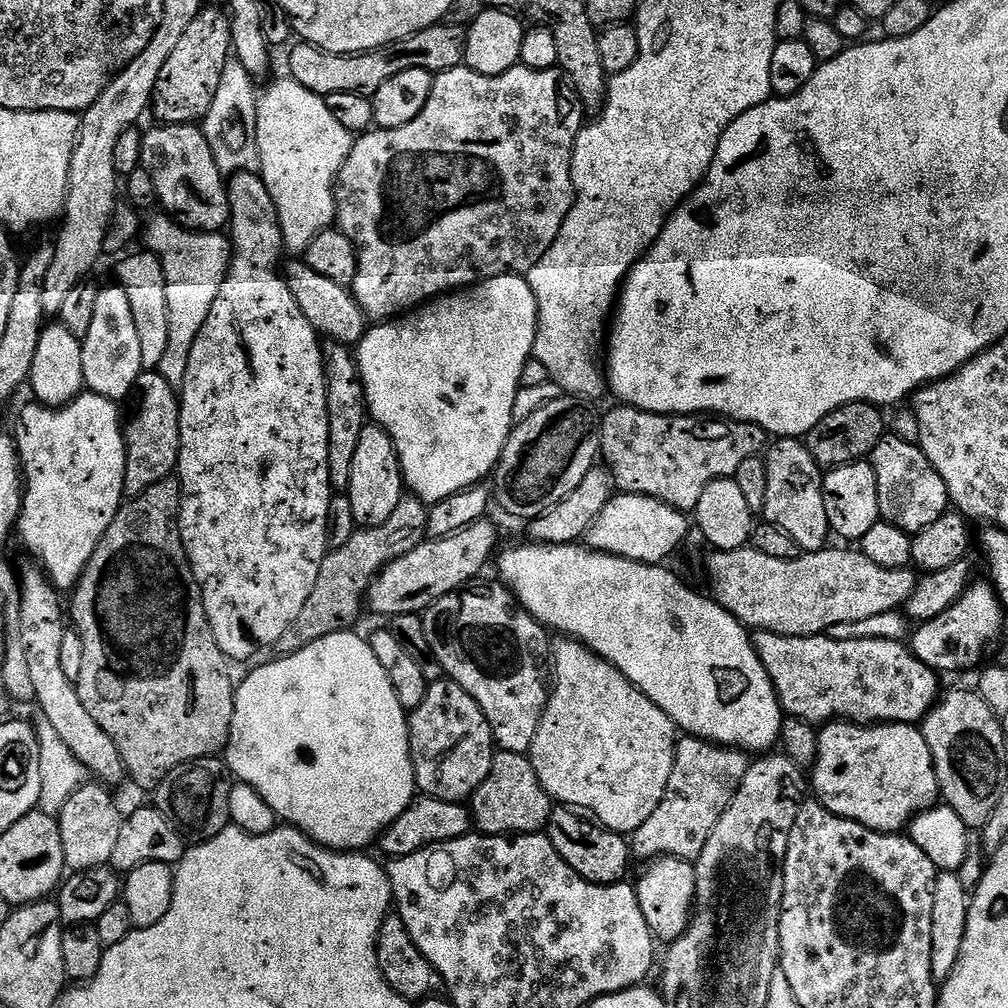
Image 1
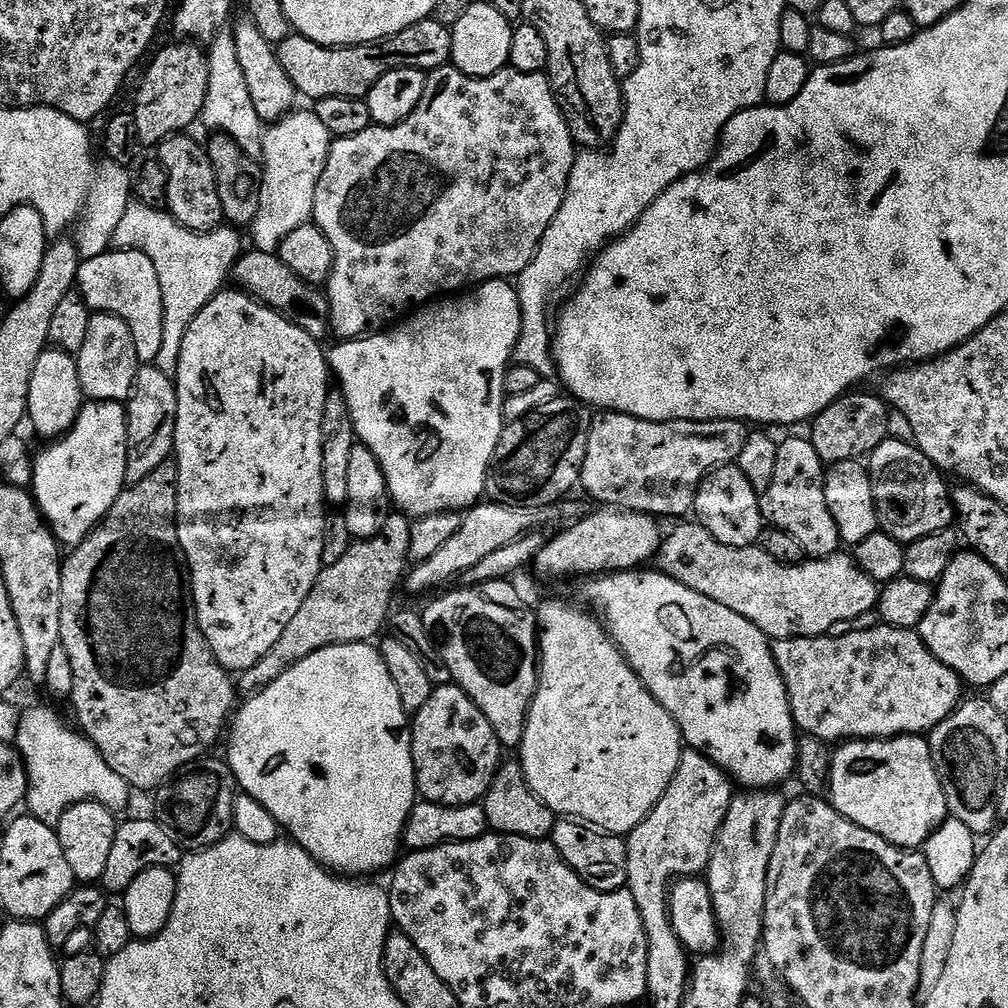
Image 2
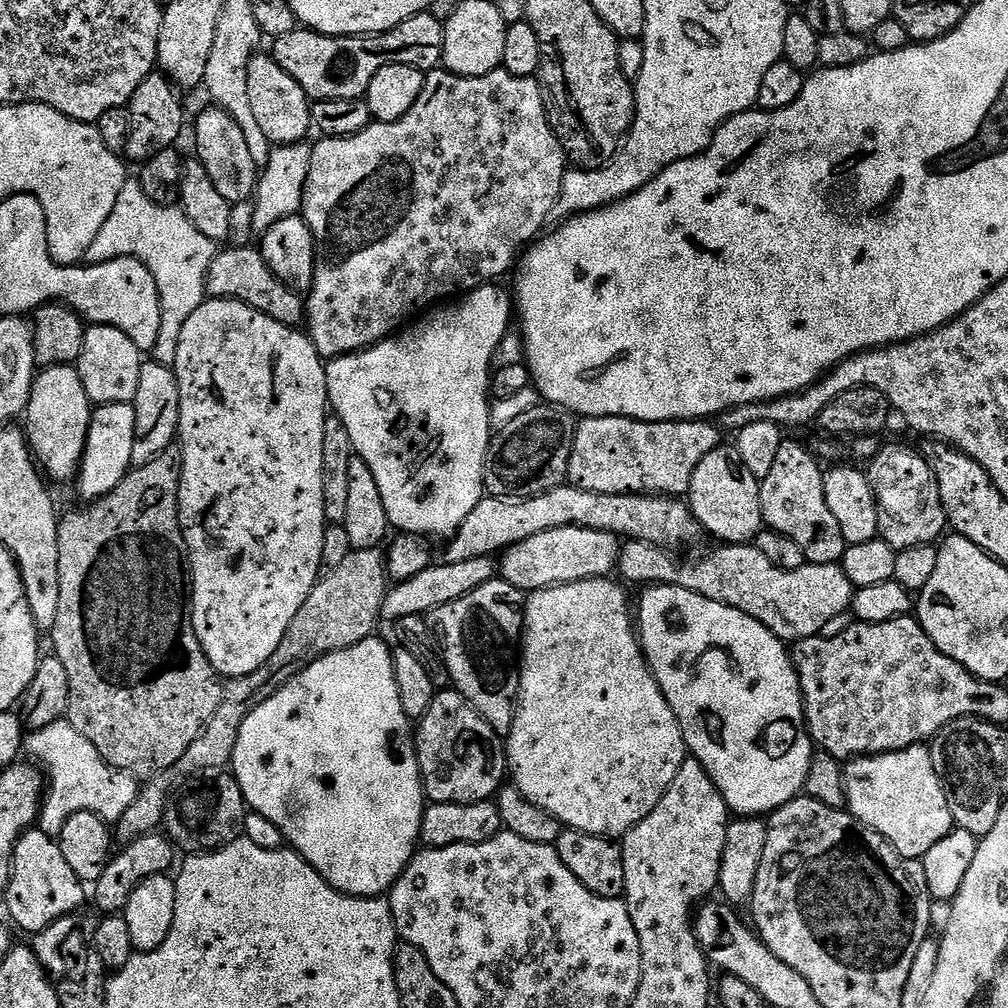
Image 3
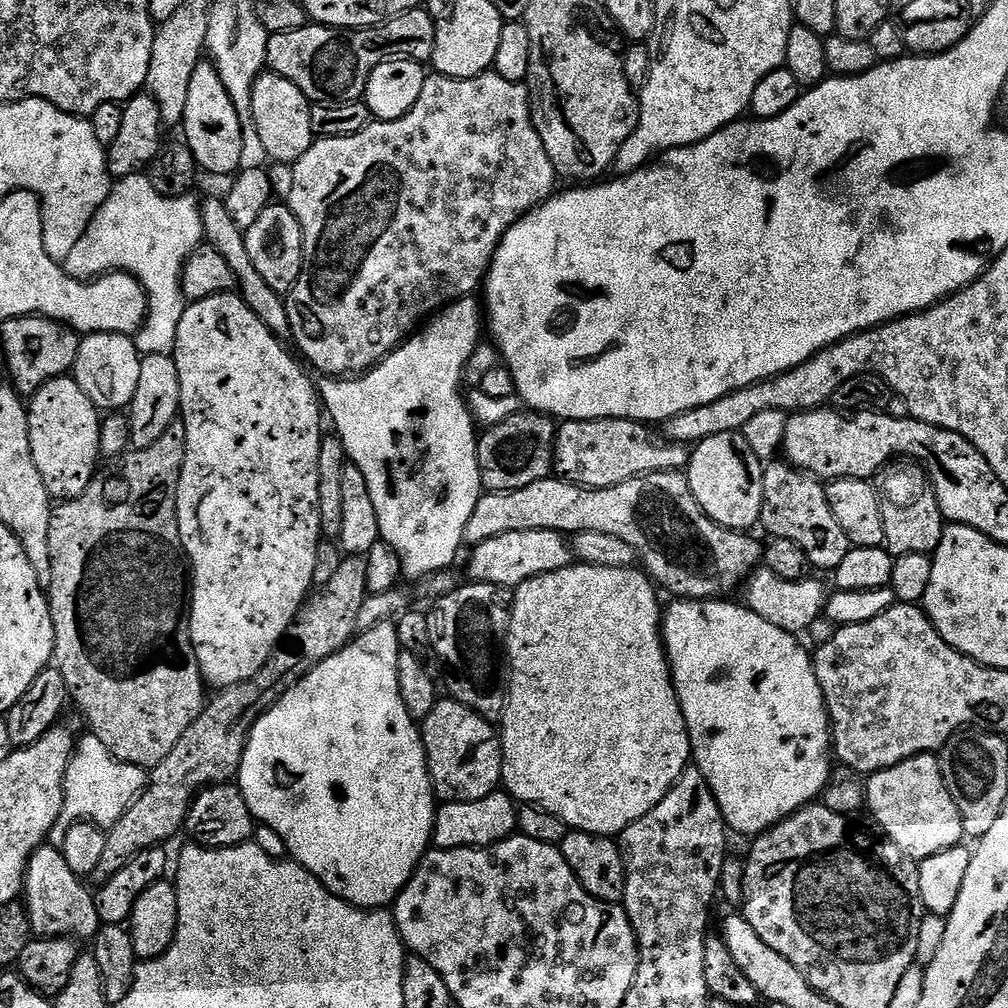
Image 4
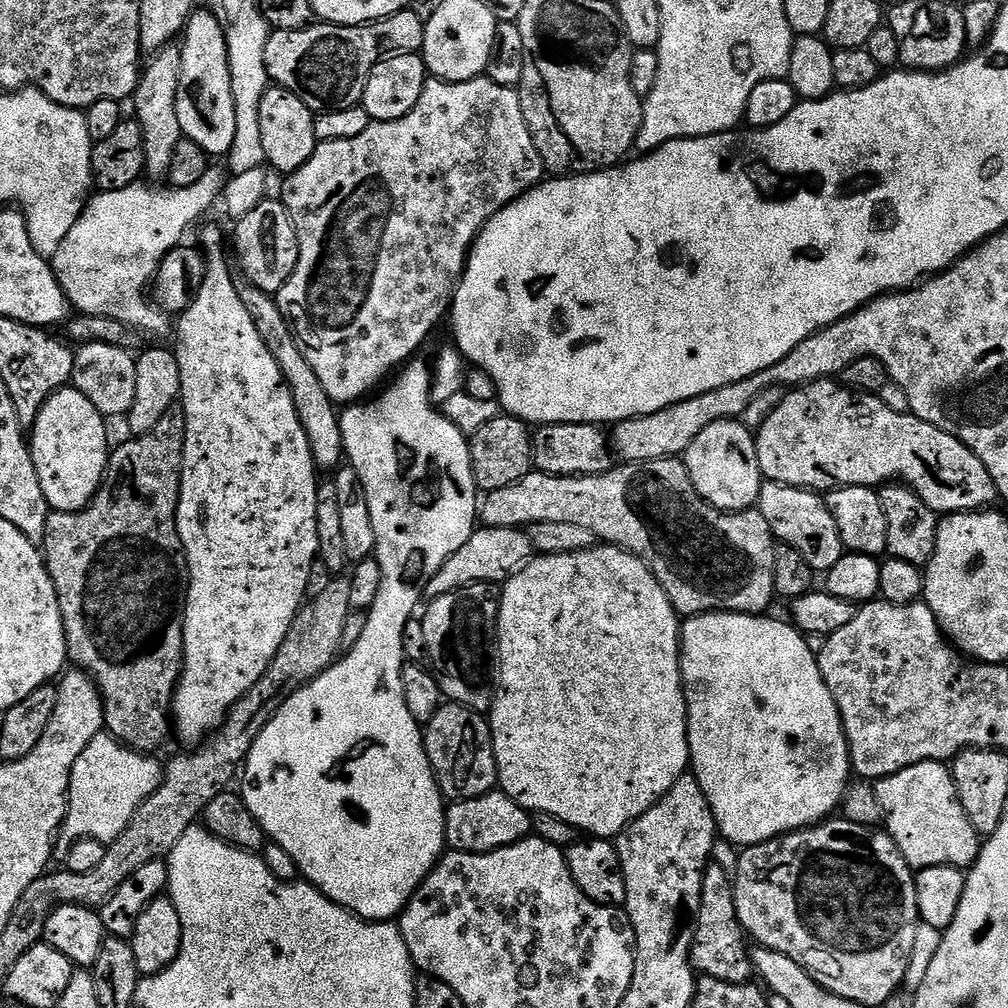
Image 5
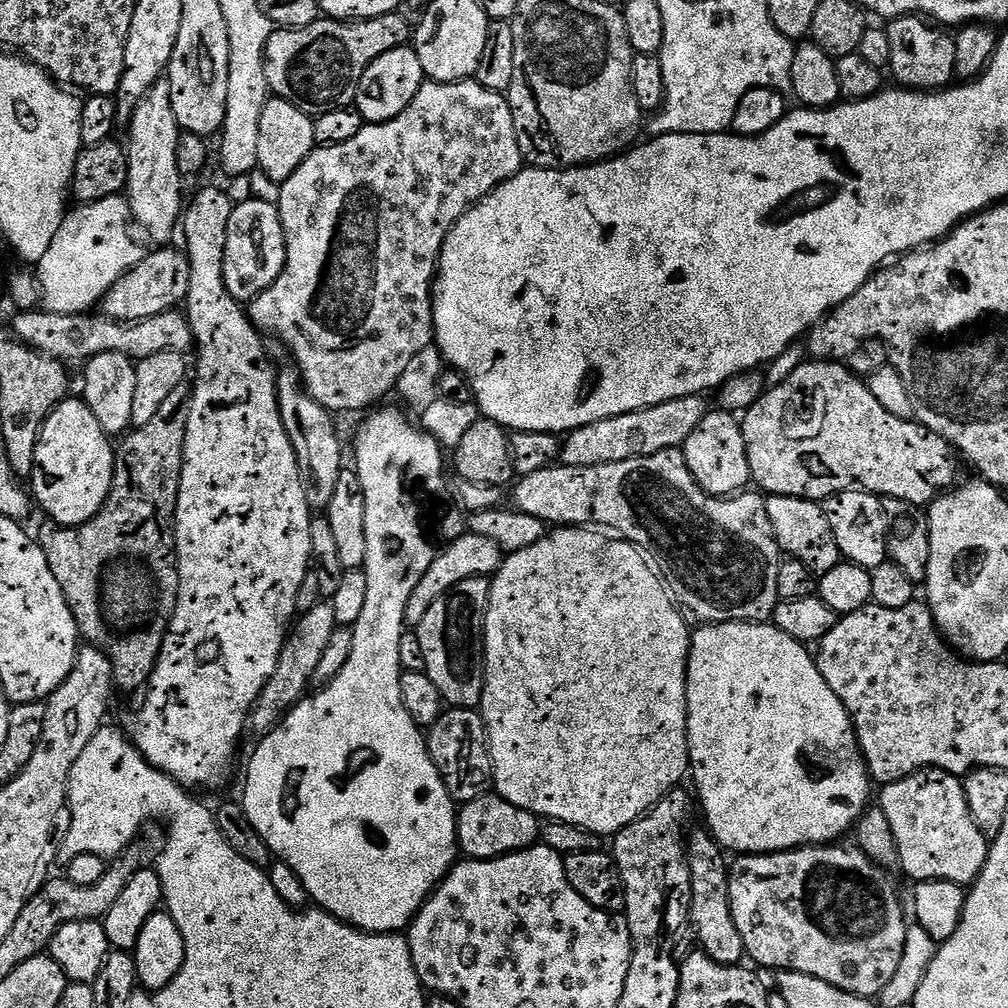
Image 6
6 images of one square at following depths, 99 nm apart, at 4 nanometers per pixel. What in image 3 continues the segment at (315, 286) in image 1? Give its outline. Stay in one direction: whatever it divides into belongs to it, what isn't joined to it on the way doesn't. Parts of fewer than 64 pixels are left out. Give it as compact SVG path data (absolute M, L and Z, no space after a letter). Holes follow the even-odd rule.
M231 246L217 251L208 271L207 295L213 300L237 300L288 328L299 329L306 320L306 300L301 293L283 284L266 266L259 247Z

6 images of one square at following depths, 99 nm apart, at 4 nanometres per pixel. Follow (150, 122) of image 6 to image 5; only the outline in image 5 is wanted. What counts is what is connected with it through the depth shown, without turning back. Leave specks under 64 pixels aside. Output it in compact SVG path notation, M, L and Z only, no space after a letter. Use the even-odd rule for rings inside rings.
M169 46L160 49L147 61L146 67L141 71L140 84L134 93L136 112L134 119L140 123L142 138L144 139L144 170L150 177L167 177L170 168L170 157L174 154L174 146L182 138L178 126L178 74L182 70L182 58L179 47Z

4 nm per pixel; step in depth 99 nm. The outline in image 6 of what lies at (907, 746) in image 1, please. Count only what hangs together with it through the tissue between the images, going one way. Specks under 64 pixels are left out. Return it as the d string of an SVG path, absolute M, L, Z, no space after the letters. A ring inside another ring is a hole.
M941 768L921 770L893 784L883 785L878 806L894 830L898 842L899 867L912 882L945 880L961 886L976 883L986 866L990 842L974 826L966 806L964 781Z

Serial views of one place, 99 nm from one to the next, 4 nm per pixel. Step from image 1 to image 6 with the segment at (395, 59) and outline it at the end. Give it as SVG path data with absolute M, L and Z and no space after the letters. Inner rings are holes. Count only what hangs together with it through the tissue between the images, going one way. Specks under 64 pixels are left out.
M399 11L373 20L345 22L321 18L305 28L276 28L264 51L268 91L313 118L330 110L351 108L356 102L356 88L370 62L390 50L405 47L413 36L413 25Z

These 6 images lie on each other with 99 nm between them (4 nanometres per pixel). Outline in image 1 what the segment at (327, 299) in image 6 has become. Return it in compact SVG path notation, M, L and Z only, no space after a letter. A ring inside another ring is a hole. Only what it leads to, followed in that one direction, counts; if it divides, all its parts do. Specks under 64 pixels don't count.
M461 66L435 73L430 98L426 98L426 106L422 106L422 114L418 114L414 122L406 122L406 126L397 128L376 128L363 133L353 143L340 177L336 180L334 220L340 231L356 246L358 266L350 291L365 317L372 322L395 320L401 314L437 299L441 294L471 288L495 276L526 274L530 271L542 258L542 254L550 250L554 238L558 238L558 230L562 230L562 222L566 222L572 209L572 151L585 123L584 115L586 109L580 103L572 81L559 67L539 72L517 66L506 70L506 74L501 76L483 76Z

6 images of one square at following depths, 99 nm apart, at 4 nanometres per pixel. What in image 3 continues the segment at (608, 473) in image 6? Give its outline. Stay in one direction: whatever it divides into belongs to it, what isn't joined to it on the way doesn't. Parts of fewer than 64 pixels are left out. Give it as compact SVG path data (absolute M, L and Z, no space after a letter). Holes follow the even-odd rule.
M561 486L543 492L537 496L528 496L524 500L505 498L503 496L485 495L484 499L470 510L466 522L458 526L458 530L447 541L447 562L466 562L473 558L486 558L503 553L504 549L522 542L526 538L534 538L534 534L542 534L542 530L554 530L562 526L574 526L589 528L590 530L602 530L613 532L615 536L629 540L641 540L650 542L659 548L669 550L680 550L676 548L688 548L696 544L702 537L700 524L694 518L692 509L688 507L683 499L671 496L623 496L622 494L594 494L586 490L578 490L571 486Z

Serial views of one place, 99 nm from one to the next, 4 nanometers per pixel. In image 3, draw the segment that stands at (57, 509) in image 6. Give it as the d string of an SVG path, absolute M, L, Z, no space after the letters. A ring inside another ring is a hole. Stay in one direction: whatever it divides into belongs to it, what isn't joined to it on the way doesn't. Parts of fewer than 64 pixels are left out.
M54 364L37 375L22 417L22 431L37 465L49 481L68 480L71 476L73 479L79 473L93 411L94 405L86 394L86 386L82 386L79 367Z

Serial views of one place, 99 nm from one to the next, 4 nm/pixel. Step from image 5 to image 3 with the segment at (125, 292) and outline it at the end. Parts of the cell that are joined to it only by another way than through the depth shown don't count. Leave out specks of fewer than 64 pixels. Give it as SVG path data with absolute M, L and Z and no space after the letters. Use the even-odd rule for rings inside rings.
M130 178L122 186L122 194L118 194L118 202L114 202L114 210L111 211L110 218L106 218L102 230L98 230L98 238L94 238L86 260L90 264L101 264L114 258L132 256L138 262L142 262L146 266L146 270L150 270L150 274L154 274L154 278L158 282L158 294L162 306L162 330L158 330L154 360L157 364L172 366L176 362L178 338L182 338L182 326L186 326L186 318L190 318L190 314L194 314L194 310L198 310L198 306L202 306L205 302L208 271L217 251L217 241L206 238L206 234L202 234L198 230L198 226L194 226L194 222L190 222L190 218L184 213L183 208L179 206L167 208L150 202L150 198L146 198L146 194L142 190L139 179Z

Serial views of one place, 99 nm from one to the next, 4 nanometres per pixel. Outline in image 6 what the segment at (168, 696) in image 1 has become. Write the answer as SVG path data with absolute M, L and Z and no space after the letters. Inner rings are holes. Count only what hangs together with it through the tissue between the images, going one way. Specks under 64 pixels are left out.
M185 382L178 385L176 389L166 397L165 404L146 422L146 426L141 428L133 427L119 441L115 449L116 465L112 475L112 485L110 494L102 506L102 510L90 522L80 524L77 528L66 528L57 526L52 522L44 522L38 532L38 539L42 550L46 554L46 562L50 562L50 570L54 570L54 578L58 578L58 586L62 586L62 594L70 606L70 610L76 619L76 629L80 631L81 637L89 645L101 648L110 658L112 671L114 673L114 684L117 689L125 688L132 692L135 688L143 689L147 685L149 676L152 675L156 659L160 656L160 647L164 641L164 635L168 633L170 622L174 618L174 610L178 602L178 566L176 565L176 507L178 506L178 490L180 489L180 479L182 478L182 466L184 465L184 447L186 446L186 422L190 422L190 406L192 405L191 383Z

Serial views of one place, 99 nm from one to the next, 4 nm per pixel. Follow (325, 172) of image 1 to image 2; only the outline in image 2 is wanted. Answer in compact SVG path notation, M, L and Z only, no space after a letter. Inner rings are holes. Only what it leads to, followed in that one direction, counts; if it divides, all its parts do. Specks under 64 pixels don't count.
M300 111L289 112L284 119L275 121L264 133L264 181L260 191L258 214L250 225L251 247L257 252L279 253L280 244L286 234L291 234L303 224L309 223L314 214L318 182L322 178L322 170L326 170L334 137L330 130L326 130L326 126L322 126L322 122L318 122L315 111Z

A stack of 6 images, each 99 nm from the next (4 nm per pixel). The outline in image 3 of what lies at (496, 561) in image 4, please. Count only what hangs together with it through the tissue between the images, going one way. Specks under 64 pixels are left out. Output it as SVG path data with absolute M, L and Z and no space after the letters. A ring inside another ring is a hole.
M576 524L542 530L542 534L534 534L534 538L526 538L504 549L498 572L512 589L517 593L524 592L523 594L553 588L556 584L602 580L617 571L621 543L621 537L615 536L613 532L580 528Z

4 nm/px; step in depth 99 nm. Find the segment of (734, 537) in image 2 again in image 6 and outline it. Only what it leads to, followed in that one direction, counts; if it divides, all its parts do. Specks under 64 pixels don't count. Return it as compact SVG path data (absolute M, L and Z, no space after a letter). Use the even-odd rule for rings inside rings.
M712 410L702 422L698 422L698 430L686 438L682 446L686 466L690 474L712 496L734 496L749 487L752 480L750 458L746 454L746 438L741 421L731 412Z

